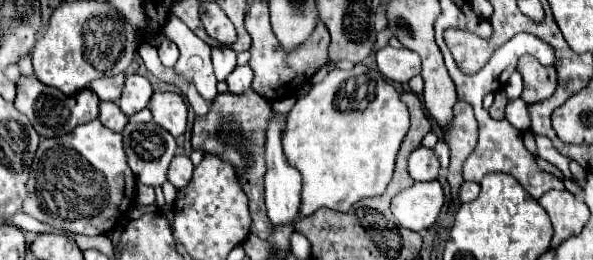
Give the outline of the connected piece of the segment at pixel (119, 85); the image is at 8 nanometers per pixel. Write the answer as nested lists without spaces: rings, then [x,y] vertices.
[[[113,75],[113,77],[101,77],[97,81],[93,81],[91,89],[97,93],[97,97],[101,101],[113,101],[117,103],[123,91],[123,83],[125,83],[125,75]]]

